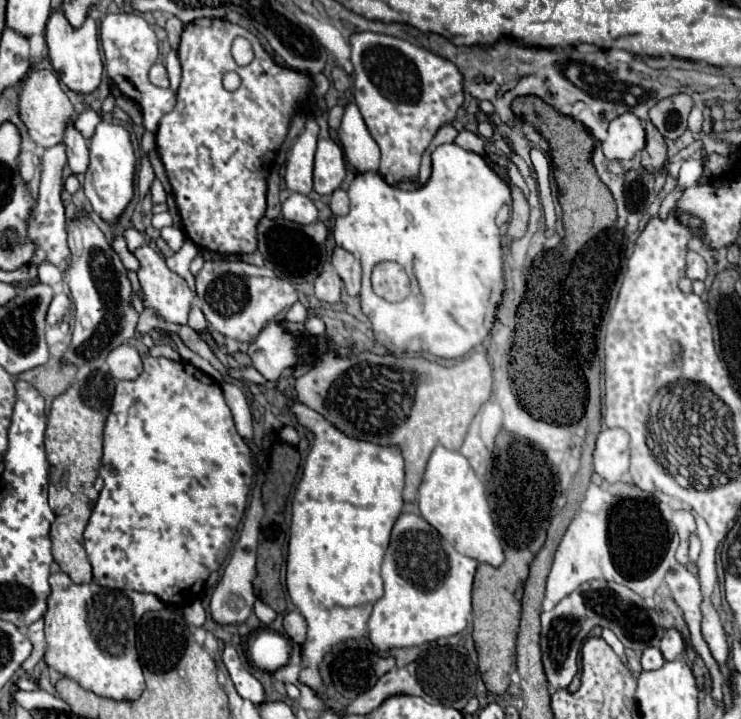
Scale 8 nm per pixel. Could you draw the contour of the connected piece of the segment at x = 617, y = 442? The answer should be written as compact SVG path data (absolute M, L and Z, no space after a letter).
M603 429L593 453L595 471L609 483L623 481L629 469L629 437L623 429Z

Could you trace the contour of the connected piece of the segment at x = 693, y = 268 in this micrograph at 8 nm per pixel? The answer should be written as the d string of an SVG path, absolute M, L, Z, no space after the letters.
M689 251L687 253L687 277L691 279L691 281L695 281L695 279L705 279L707 277L707 263L705 263L705 259L699 255L699 253L695 253L695 251Z

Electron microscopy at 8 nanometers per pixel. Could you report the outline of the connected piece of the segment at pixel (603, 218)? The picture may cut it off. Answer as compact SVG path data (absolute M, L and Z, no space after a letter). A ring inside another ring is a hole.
M525 95L517 97L511 105L513 113L529 121L533 127L539 129L539 133L549 141L551 145L551 157L553 157L553 167L555 167L555 181L559 187L559 203L563 207L563 227L565 227L565 237L581 237L589 239L597 235L599 231L607 229L609 225L615 223L617 219L617 207L615 199L609 191L609 187L599 179L595 165L591 161L593 147L595 147L595 137L587 131L587 127L569 117L561 115L555 111L551 105L547 105L543 99L535 95ZM583 221L591 221L591 227L579 227Z

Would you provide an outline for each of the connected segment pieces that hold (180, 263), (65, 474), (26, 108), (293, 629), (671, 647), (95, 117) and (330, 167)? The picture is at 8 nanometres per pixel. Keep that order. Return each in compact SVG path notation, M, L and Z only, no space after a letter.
M185 241L183 247L181 247L175 255L171 255L171 257L165 259L167 265L169 265L169 269L175 271L177 275L181 275L181 277L187 281L187 285L189 285L189 289L191 289L193 293L195 293L195 277L189 273L189 263L191 263L197 255L199 255L199 249L197 249L191 241Z
M93 373L85 381L79 381L71 385L63 395L55 397L47 417L47 431L45 431L45 450L47 461L51 468L49 475L50 485L48 488L48 503L55 511L55 520L51 524L49 537L51 537L51 553L53 559L59 563L61 571L71 577L75 583L91 583L91 565L85 557L85 547L83 547L83 531L89 521L91 509L95 505L95 491L93 483L97 479L97 469L101 465L101 455L103 455L103 425L111 409L111 399L113 399L113 387L115 381L107 373Z
M31 69L21 81L19 81L19 119L27 127L27 133L33 143L41 147L53 147L61 143L65 123L73 117L73 105L69 97L63 93L59 79L53 71L47 69Z
M297 611L287 613L283 619L283 629L293 643L303 647L303 641L307 639L307 621L303 621L301 613L297 613Z
M667 629L665 631L665 635L663 635L663 639L661 639L661 653L663 653L663 657L665 657L665 661L673 661L675 657L679 657L681 655L681 651L683 651L683 647L685 647L685 643L683 643L683 639L681 639L681 635L679 635L679 631L677 629Z
M87 109L87 111L83 111L83 113L79 113L77 115L77 121L75 121L75 127L81 131L81 135L83 137L91 137L93 135L93 131L95 131L95 127L97 127L97 123L101 121L103 117L97 113L97 111L91 111L91 109Z
M319 139L315 153L315 191L331 195L345 179L345 159L341 147L333 139Z

